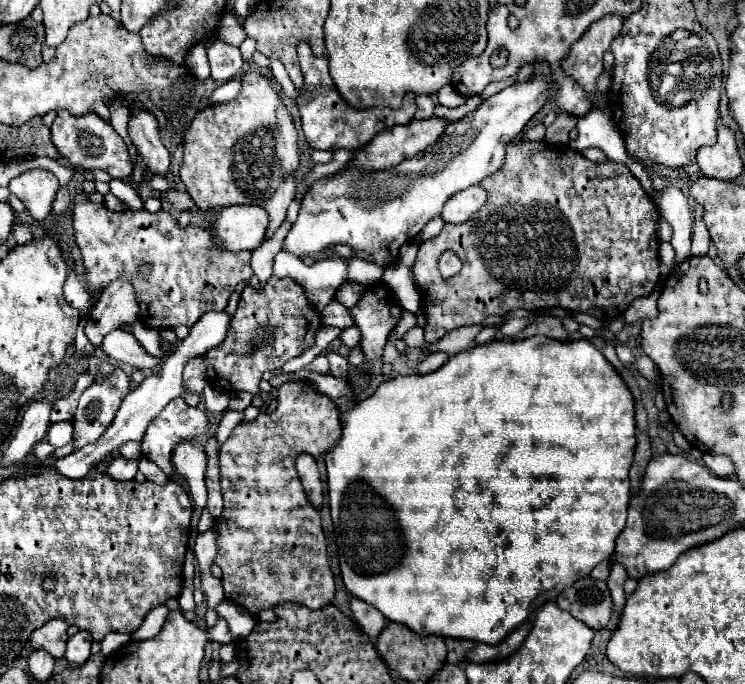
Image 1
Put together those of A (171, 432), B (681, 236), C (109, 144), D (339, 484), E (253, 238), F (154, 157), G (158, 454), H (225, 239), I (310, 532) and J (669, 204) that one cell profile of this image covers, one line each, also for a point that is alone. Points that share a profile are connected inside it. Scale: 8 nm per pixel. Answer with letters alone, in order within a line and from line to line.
A G
B J
C
D
E H
F
I

